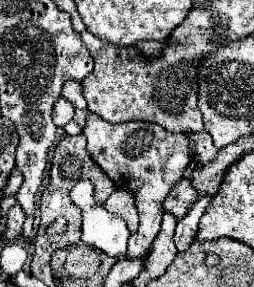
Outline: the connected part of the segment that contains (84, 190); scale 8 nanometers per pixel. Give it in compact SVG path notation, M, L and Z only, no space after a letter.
M77 181L69 193L71 201L81 209L81 239L107 255L125 257L129 229L121 217L109 213L103 205L97 205L93 199L91 181Z

